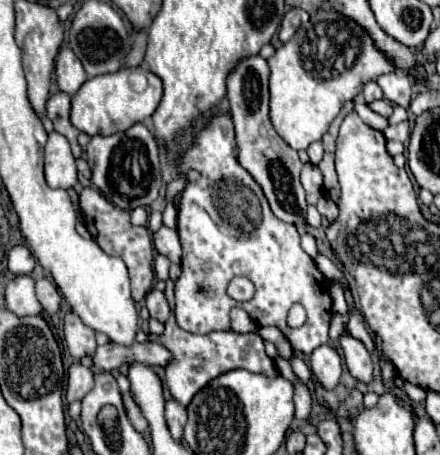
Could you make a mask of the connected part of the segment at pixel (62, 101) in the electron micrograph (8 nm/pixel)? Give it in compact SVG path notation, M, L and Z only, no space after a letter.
M57 92L47 100L47 116L55 126L55 132L63 134L73 150L73 156L79 158L83 154L83 148L77 144L79 130L69 122L69 110L71 110L71 96Z

